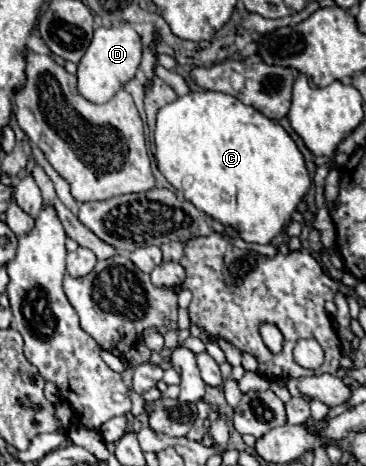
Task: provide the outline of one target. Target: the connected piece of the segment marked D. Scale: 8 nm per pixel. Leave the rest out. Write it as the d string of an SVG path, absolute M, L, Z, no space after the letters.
M128 24L116 28L96 28L94 38L78 64L78 90L90 102L102 104L110 100L130 78L134 78L142 60L142 40Z

